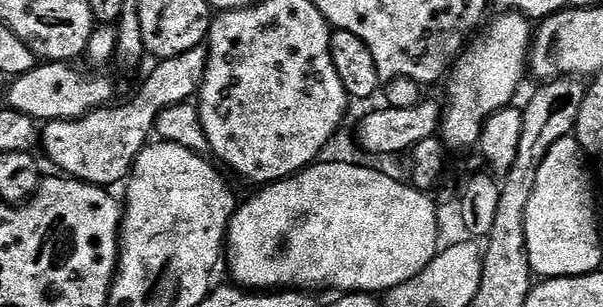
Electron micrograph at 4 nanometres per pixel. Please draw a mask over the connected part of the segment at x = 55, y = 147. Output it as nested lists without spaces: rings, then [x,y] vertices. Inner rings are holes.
[[[206,45],[189,48],[189,52],[181,52],[181,56],[165,58],[154,65],[143,87],[128,102],[90,110],[84,118],[51,120],[42,127],[41,150],[43,146],[48,160],[59,169],[56,171],[104,188],[115,188],[130,175],[135,157],[152,141],[159,113],[170,106],[191,102],[198,95],[207,67]]]

